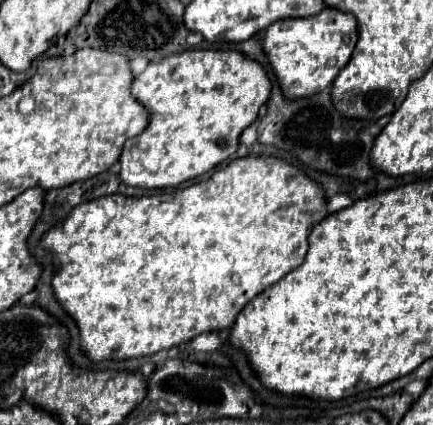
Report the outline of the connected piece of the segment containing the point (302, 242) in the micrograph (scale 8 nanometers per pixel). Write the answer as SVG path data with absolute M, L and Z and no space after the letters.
M245 156L229 162L225 170L217 170L209 180L191 184L187 188L179 188L171 194L153 194L153 196L123 196L123 194L111 194L101 196L91 202L79 204L71 210L71 214L55 224L43 238L43 246L53 252L57 260L63 260L59 266L59 272L53 278L53 290L55 298L61 302L61 306L77 320L81 330L81 348L85 354L93 360L125 360L125 358L137 358L155 354L159 350L169 350L173 346L183 344L185 340L193 340L195 336L211 330L223 330L231 326L237 318L237 314L243 310L243 306L253 300L257 294L261 294L265 288L281 280L287 272L295 270L303 264L303 258L307 254L307 236L313 230L317 222L321 222L327 216L327 200L325 190L311 180L301 168L273 158L273 156Z

